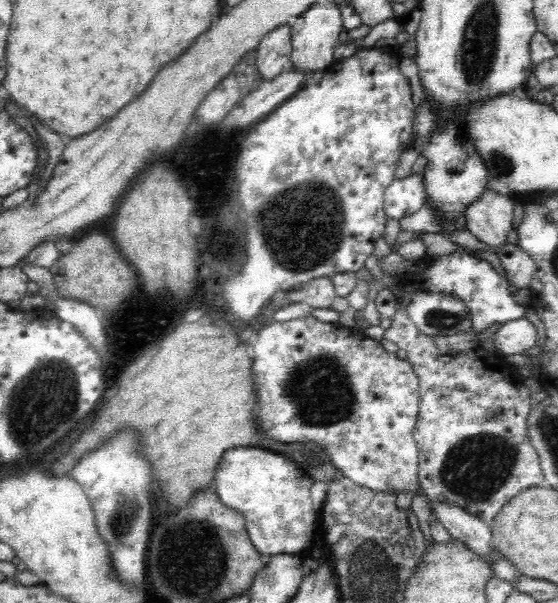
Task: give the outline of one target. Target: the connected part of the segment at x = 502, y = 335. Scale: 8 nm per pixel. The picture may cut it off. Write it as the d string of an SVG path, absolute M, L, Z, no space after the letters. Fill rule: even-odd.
M526 317L504 323L495 335L495 347L498 354L525 354L536 346L537 330L535 325Z

